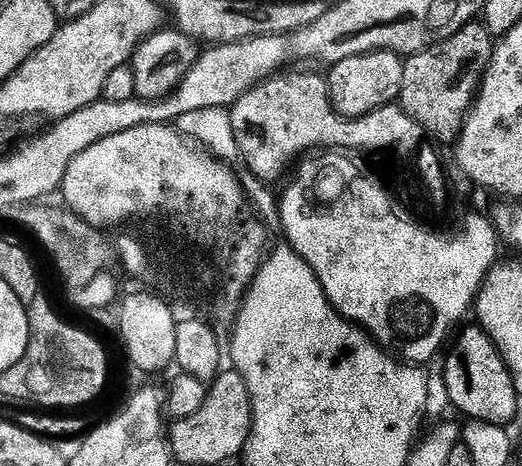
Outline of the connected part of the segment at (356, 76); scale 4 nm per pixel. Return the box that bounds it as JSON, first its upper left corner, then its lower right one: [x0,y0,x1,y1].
[329,50,404,118]

